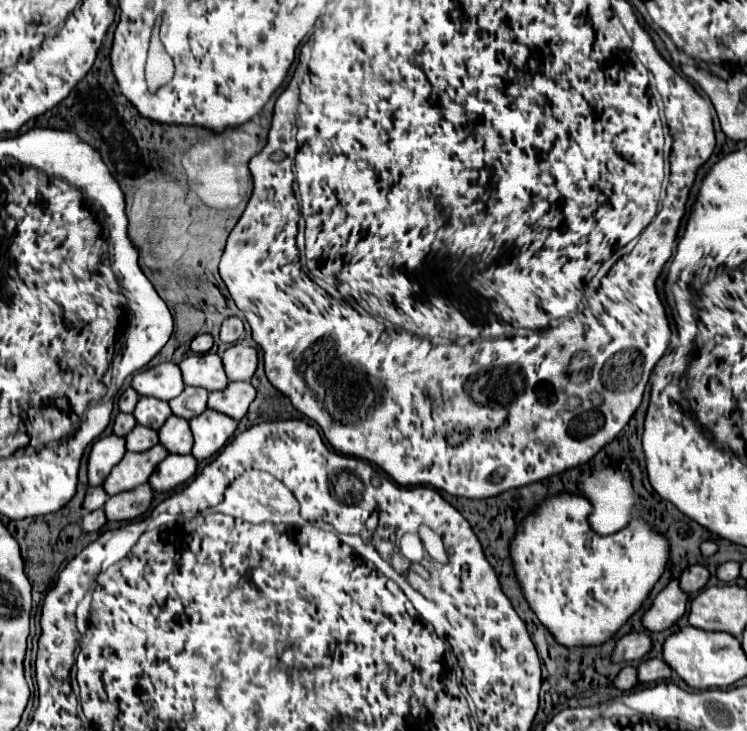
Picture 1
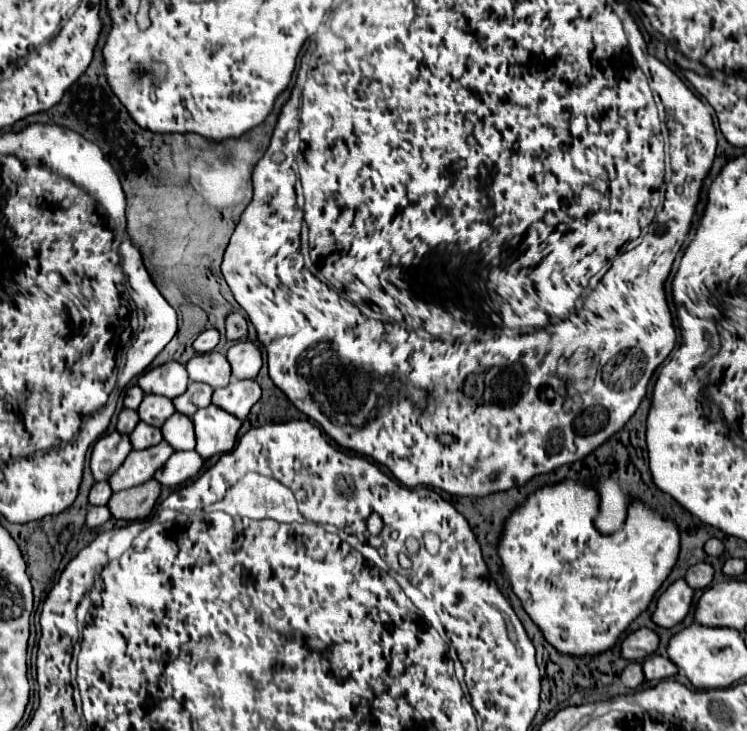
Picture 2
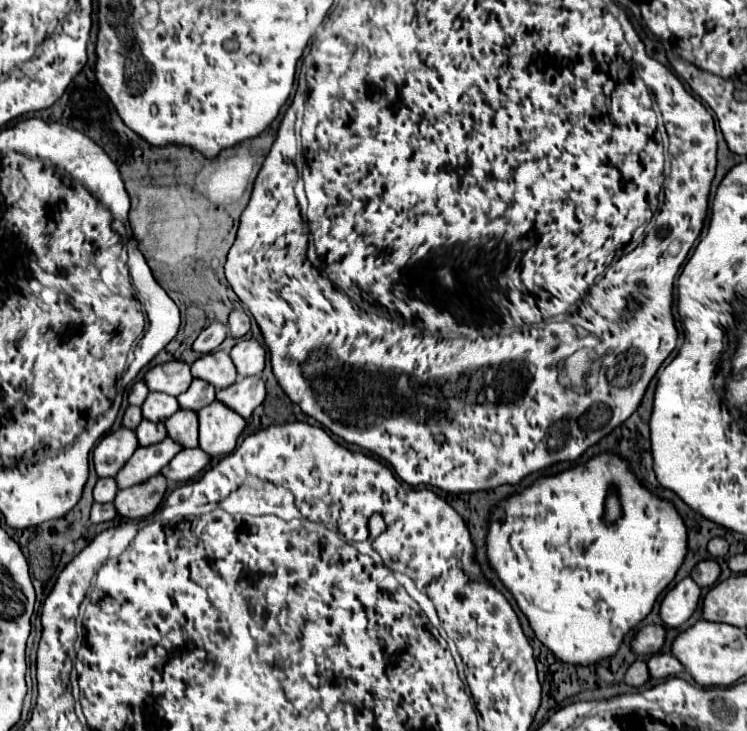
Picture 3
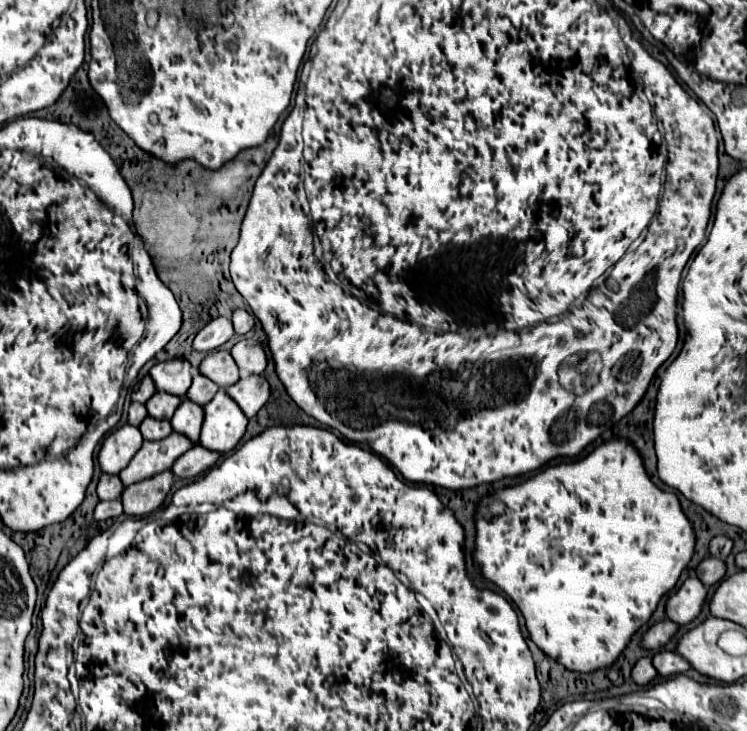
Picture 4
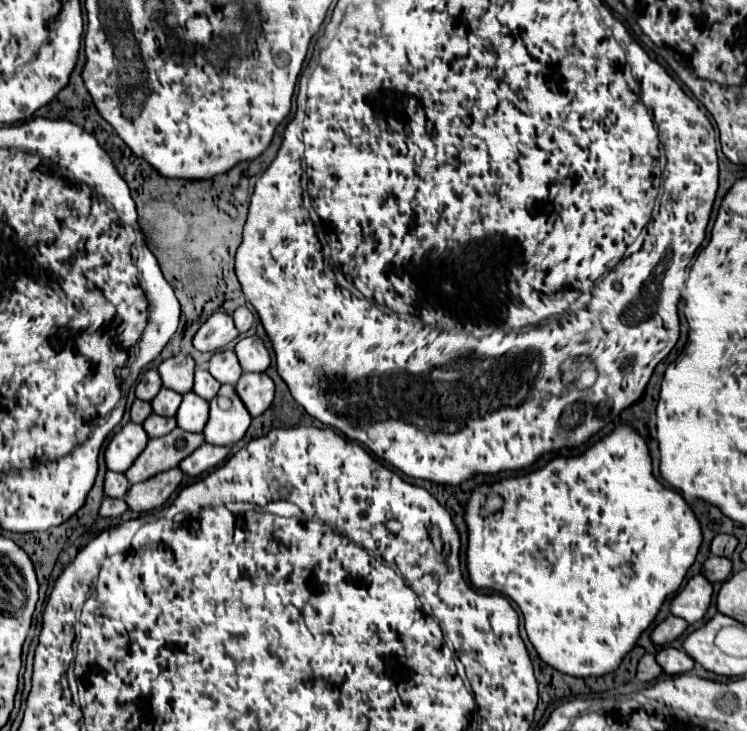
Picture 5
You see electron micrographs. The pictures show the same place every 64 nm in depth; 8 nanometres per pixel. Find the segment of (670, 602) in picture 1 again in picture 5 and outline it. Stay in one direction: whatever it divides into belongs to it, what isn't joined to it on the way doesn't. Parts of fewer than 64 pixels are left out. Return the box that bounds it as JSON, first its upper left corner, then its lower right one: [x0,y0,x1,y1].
[670,574,714,624]

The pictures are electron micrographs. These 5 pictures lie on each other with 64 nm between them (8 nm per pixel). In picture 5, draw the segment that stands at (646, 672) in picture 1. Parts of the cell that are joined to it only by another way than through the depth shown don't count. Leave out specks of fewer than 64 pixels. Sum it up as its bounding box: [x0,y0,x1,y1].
[656,648,694,674]

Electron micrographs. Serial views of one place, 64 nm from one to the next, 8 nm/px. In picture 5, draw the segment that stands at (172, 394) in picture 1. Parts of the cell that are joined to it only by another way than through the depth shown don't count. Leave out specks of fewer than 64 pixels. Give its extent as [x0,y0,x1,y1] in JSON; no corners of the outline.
[158,356,196,394]

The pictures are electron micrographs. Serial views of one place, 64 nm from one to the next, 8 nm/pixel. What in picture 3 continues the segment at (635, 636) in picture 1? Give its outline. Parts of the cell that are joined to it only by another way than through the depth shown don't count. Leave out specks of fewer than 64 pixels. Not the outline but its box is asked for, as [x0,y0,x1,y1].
[632,624,666,656]

